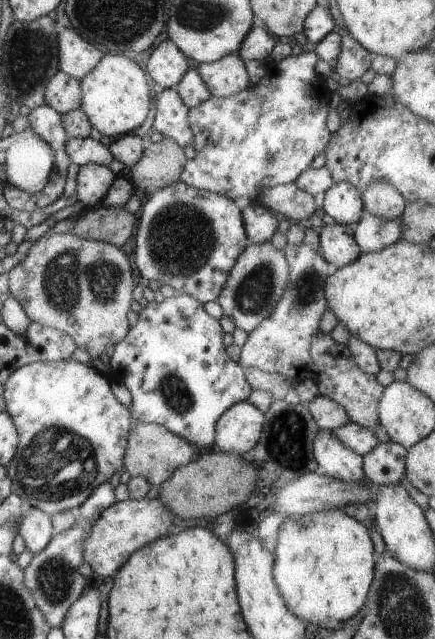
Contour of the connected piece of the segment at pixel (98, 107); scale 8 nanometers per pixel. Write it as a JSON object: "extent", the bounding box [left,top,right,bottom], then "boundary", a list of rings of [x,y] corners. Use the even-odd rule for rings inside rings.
{"extent":[80,55,155,137],"boundary":[[[105,55],[81,81],[80,110],[85,113],[89,123],[101,135],[117,137],[131,134],[139,127],[151,109],[151,98],[155,89],[149,85],[145,71],[124,55]]]}

